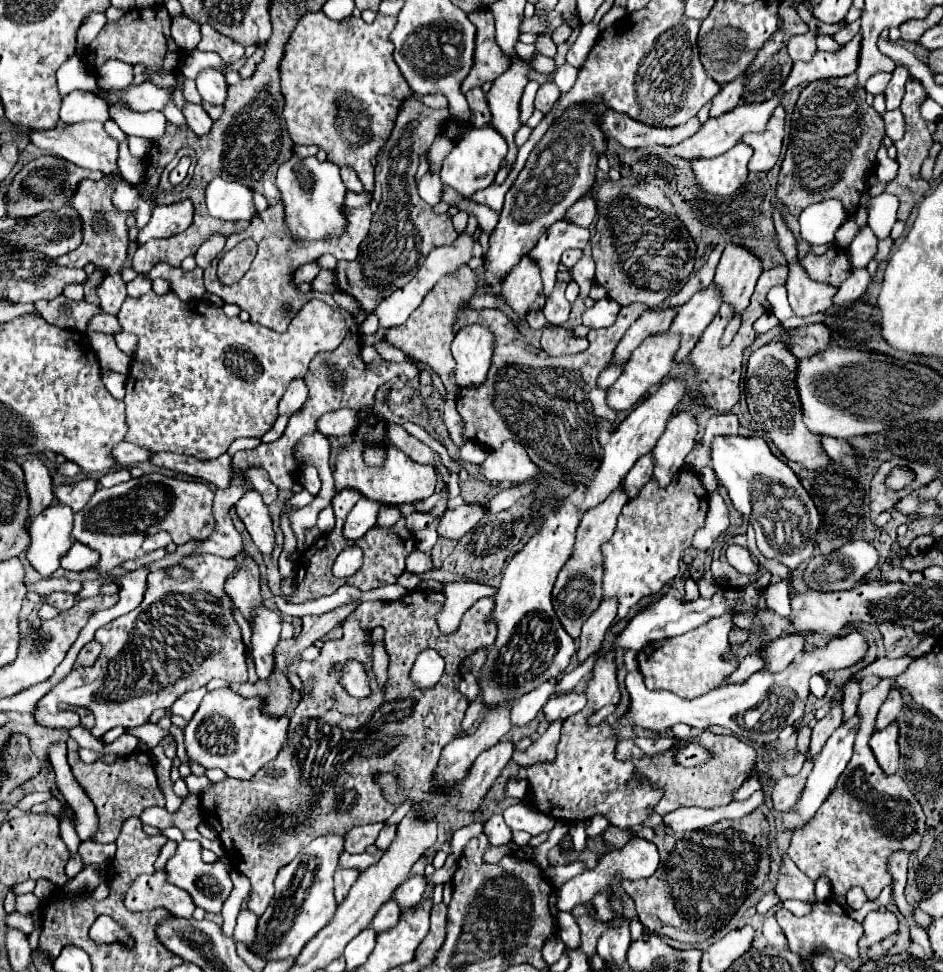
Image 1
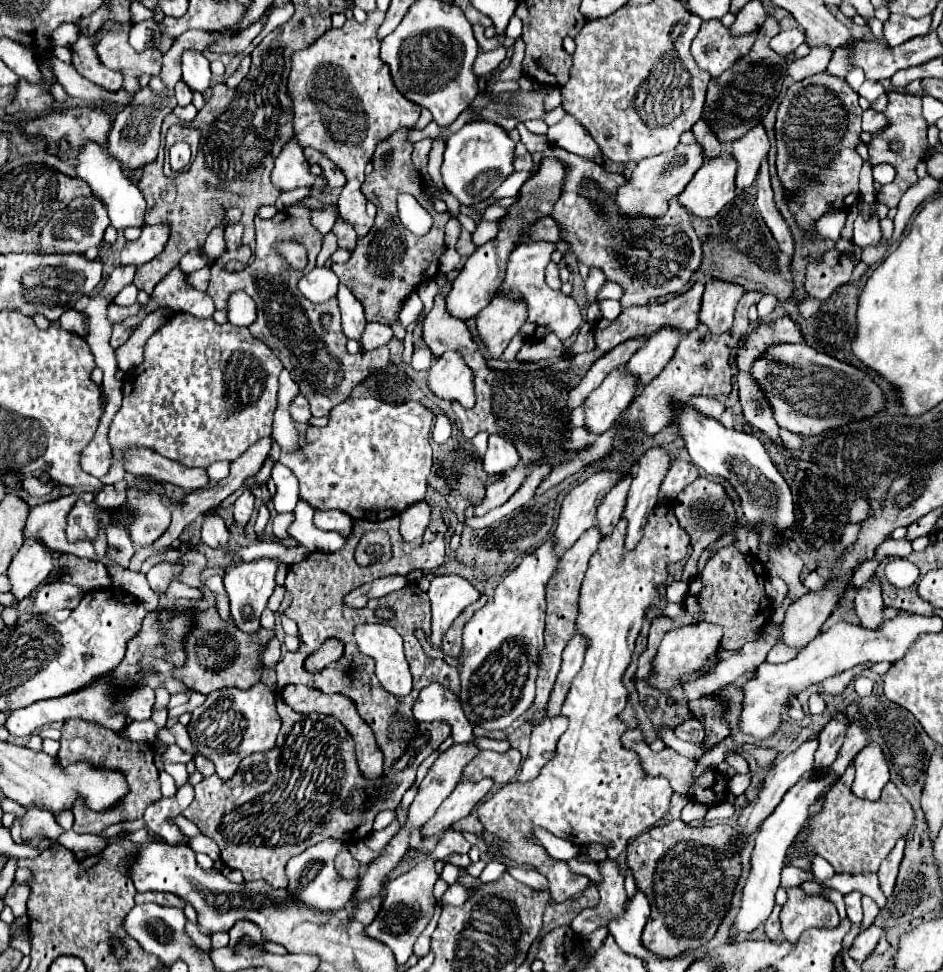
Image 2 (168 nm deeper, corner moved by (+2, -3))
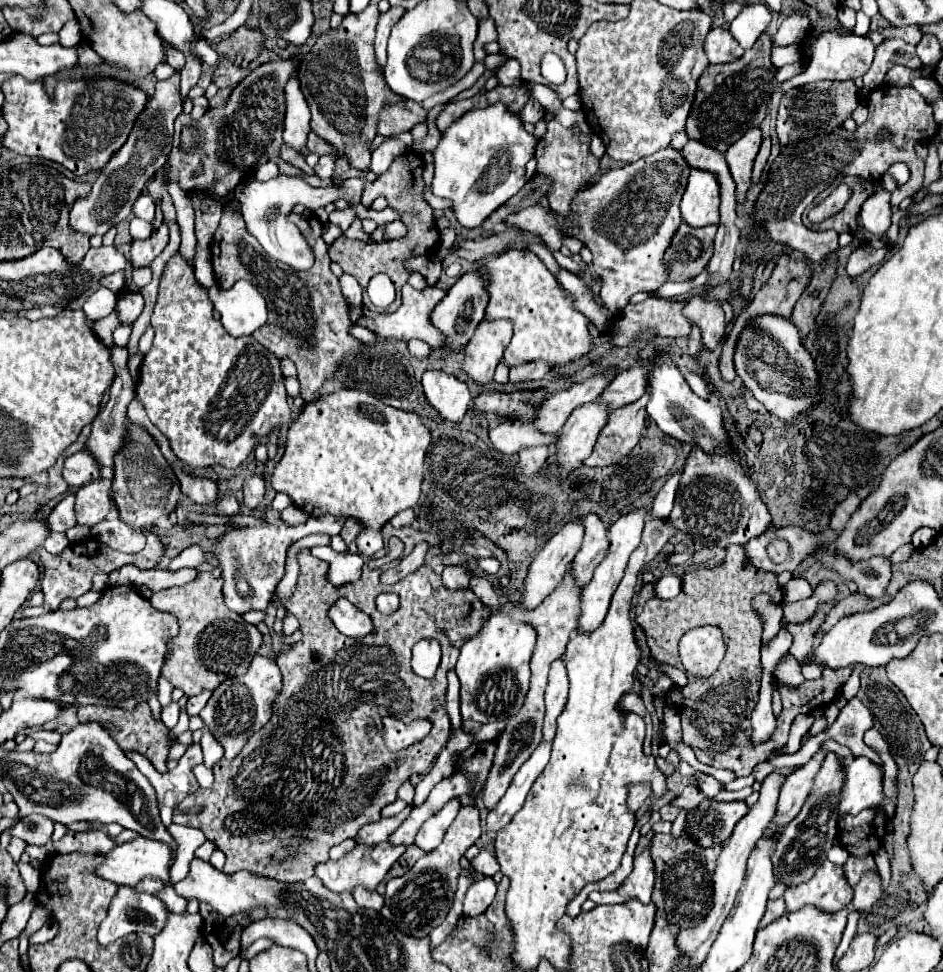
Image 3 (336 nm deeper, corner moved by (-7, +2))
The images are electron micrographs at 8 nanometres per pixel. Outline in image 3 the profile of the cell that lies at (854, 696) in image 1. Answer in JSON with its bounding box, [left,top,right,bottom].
[767,750,827,832]

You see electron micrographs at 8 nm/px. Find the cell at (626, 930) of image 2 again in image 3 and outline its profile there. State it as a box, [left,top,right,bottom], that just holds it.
[589,848,653,904]

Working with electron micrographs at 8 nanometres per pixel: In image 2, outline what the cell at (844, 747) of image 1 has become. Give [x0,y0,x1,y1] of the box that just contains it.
[730,775,832,941]

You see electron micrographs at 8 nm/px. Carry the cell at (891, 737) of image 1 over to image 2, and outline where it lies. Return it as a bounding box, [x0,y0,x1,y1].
[852,743,890,801]

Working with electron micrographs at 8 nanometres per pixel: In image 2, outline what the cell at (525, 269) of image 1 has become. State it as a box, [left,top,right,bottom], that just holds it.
[476,295,526,359]

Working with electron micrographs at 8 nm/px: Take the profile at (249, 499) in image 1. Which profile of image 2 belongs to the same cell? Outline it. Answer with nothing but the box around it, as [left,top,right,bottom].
[234,491,254,523]

